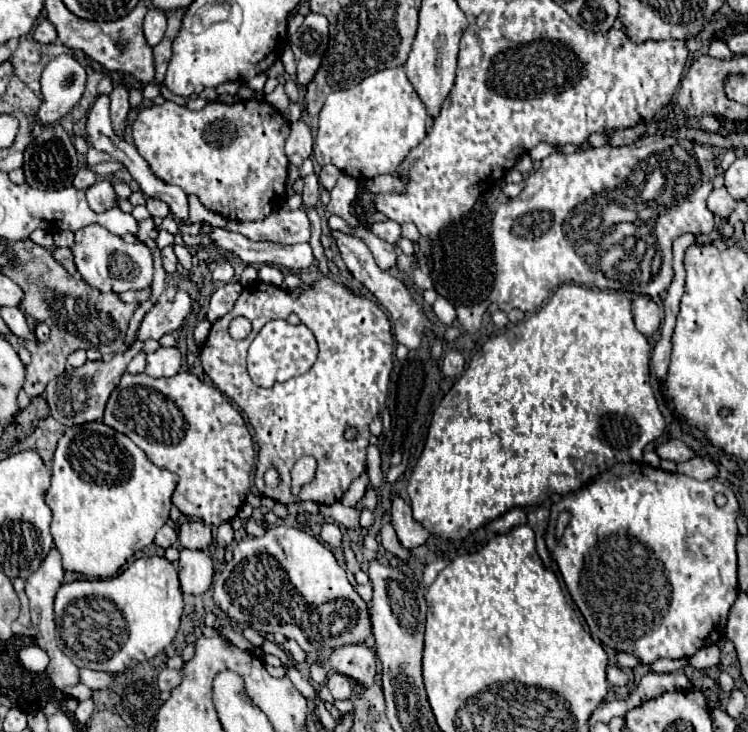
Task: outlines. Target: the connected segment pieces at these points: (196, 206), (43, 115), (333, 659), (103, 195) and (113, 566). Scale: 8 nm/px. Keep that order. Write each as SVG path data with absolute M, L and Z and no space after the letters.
M189 195L189 221L191 223L199 223L199 221L205 221L205 223L211 223L211 225L225 225L227 219L217 215L217 213L211 213L207 207L201 205L201 201L197 199L197 195Z
M73 55L53 57L41 73L43 103L39 107L41 123L55 123L79 105L87 87L87 67Z
M367 641L333 649L329 655L329 665L337 673L347 673L355 677L363 687L373 687L379 675L377 653Z
M107 179L97 181L95 185L91 185L87 191L87 203L95 213L105 213L107 209L111 209L115 205L115 191L113 185Z
M103 421L65 429L53 457L51 485L45 493L45 503L53 511L53 543L61 553L65 571L75 571L89 579L109 579L117 575L119 569L135 555L135 551L153 543L155 533L167 523L171 493L177 481L179 477L175 473L155 467L127 435L107 427Z

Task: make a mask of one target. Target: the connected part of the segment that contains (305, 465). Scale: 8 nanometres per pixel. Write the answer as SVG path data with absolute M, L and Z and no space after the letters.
M303 456L295 463L292 469L292 493L297 495L297 491L294 488L301 488L305 484L306 480L312 480L314 478L317 469L317 462L311 456Z

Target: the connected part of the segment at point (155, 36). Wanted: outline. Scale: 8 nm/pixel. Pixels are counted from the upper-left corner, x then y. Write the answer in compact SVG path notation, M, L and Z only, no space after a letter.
M149 9L145 15L145 23L143 23L143 33L145 39L151 47L155 47L163 37L165 37L165 29L167 29L167 15L161 9Z

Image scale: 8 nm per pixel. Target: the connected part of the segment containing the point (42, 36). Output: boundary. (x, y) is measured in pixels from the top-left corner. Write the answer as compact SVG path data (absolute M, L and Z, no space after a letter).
M43 21L41 25L37 25L37 29L33 31L33 39L39 43L55 43L57 41L57 31L53 27L51 21Z

